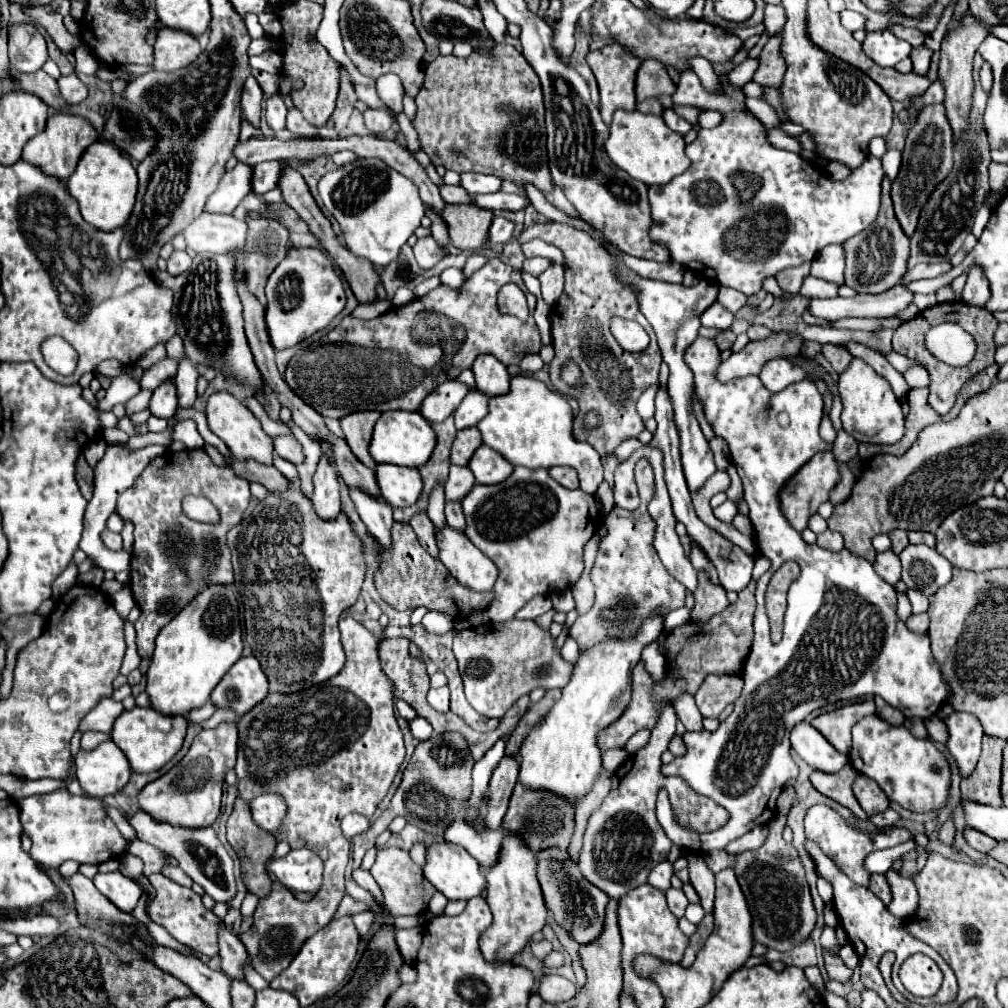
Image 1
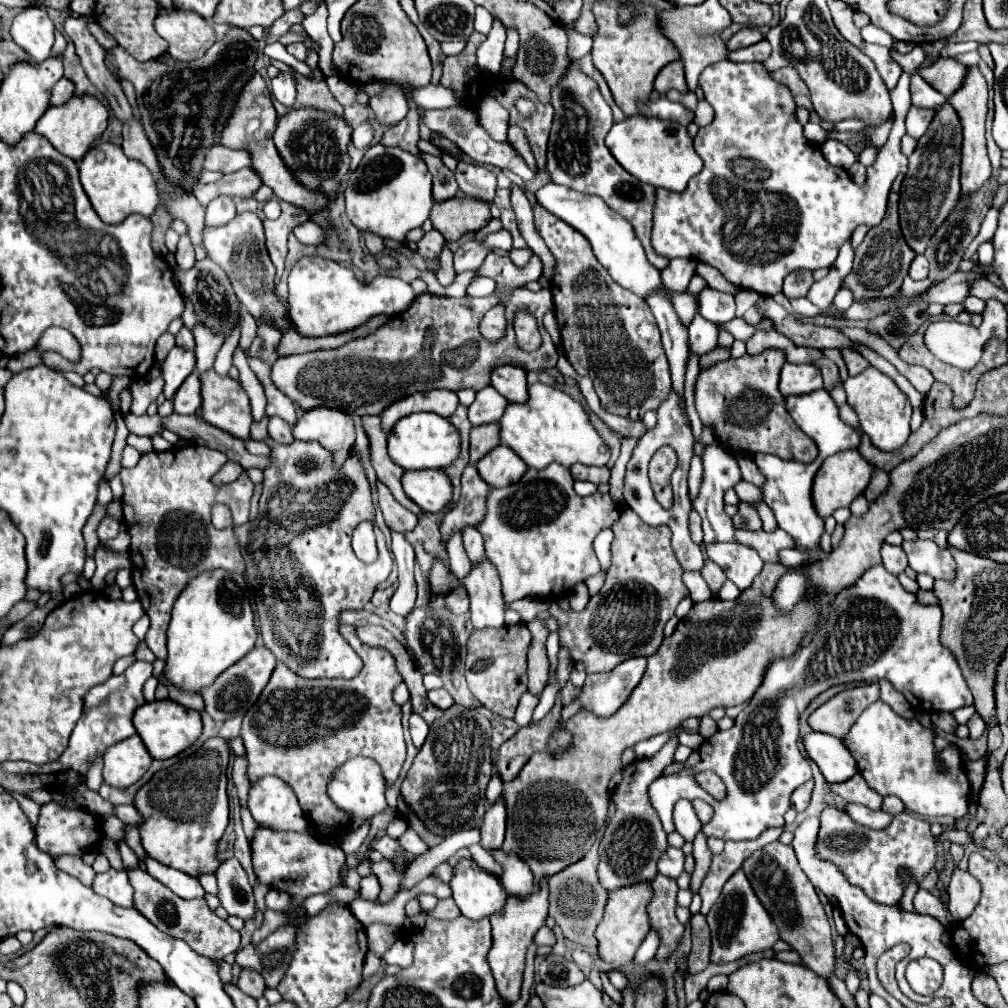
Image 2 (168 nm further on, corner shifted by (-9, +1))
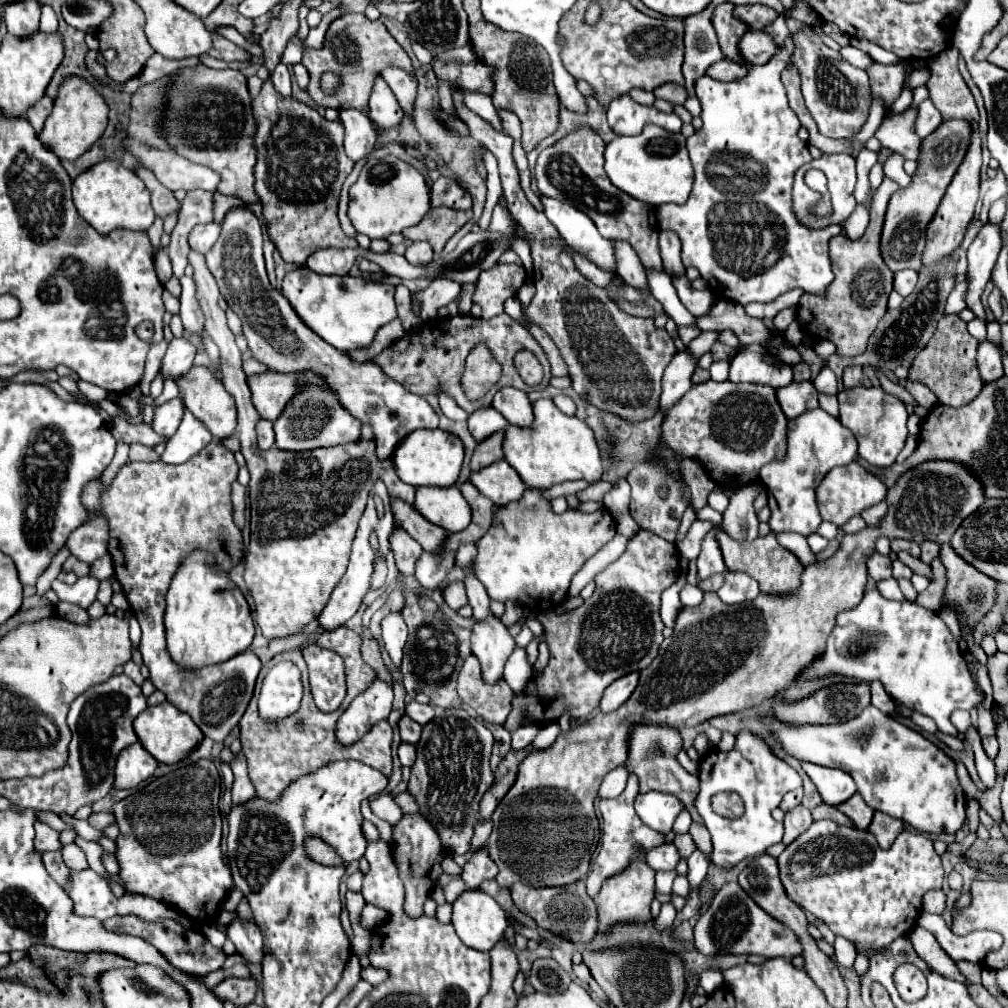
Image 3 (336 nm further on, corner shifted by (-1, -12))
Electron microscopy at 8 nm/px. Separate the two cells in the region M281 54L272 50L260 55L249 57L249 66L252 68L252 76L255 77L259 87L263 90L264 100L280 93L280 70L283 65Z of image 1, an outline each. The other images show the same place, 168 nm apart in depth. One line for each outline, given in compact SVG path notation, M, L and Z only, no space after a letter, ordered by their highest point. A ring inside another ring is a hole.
M269 50L260 55L250 56L249 66L257 71L265 71L273 75L280 74L281 65L283 65L280 55L280 53Z
M252 69L252 76L255 77L259 87L263 90L264 100L274 97L276 93L280 93L281 74L273 75L272 73Z

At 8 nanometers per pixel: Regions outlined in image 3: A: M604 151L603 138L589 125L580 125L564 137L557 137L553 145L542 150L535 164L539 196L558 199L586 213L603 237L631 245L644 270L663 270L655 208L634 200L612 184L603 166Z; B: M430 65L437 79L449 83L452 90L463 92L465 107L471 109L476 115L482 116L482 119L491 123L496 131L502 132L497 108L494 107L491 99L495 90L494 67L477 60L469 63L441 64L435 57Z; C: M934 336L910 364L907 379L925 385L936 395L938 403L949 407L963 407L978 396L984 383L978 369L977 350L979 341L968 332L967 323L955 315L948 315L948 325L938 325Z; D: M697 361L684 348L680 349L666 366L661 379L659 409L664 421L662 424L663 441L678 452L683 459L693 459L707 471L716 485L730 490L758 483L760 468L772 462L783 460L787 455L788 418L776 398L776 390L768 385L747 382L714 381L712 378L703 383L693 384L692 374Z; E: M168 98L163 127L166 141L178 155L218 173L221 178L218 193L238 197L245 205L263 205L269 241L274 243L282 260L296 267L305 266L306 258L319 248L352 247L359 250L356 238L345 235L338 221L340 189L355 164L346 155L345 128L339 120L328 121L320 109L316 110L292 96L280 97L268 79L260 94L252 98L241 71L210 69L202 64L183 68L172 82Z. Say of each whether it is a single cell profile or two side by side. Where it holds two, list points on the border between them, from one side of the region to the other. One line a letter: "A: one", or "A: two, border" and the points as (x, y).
A: one
B: two, border (463, 94), (472, 91), (490, 96)
C: one
D: two, border (693, 384), (669, 409), (664, 418)
E: two, border (253, 98), (251, 109), (257, 123), (254, 130), (254, 190), (261, 202)

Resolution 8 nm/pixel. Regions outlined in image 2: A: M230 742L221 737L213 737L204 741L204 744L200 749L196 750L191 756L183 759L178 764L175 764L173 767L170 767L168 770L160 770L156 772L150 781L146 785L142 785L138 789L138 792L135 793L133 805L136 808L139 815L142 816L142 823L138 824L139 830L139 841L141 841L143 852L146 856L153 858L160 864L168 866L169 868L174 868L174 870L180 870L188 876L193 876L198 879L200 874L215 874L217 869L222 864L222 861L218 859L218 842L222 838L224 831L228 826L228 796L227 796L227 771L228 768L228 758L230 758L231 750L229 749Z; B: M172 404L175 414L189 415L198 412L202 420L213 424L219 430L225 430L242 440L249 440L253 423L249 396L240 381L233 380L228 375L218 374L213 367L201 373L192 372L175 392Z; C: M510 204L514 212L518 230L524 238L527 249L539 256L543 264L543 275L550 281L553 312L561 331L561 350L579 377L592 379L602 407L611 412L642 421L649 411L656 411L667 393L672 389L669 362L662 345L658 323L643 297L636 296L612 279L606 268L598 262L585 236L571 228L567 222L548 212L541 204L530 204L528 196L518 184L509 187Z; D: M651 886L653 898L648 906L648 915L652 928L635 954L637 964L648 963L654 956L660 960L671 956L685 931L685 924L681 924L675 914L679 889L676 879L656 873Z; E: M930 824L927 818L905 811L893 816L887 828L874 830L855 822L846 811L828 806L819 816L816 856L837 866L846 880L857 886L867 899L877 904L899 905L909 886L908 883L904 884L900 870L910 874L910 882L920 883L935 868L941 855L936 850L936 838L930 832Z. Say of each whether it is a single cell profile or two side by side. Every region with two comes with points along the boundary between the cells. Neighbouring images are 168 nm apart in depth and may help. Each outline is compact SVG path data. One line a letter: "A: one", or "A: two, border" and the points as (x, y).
A: one
B: two, border (199, 373), (201, 400), (198, 411)
C: two, border (533, 208), (534, 227), (555, 261), (555, 272), (550, 281)
D: two, border (652, 928), (656, 930), (660, 938), (655, 955)
E: one

